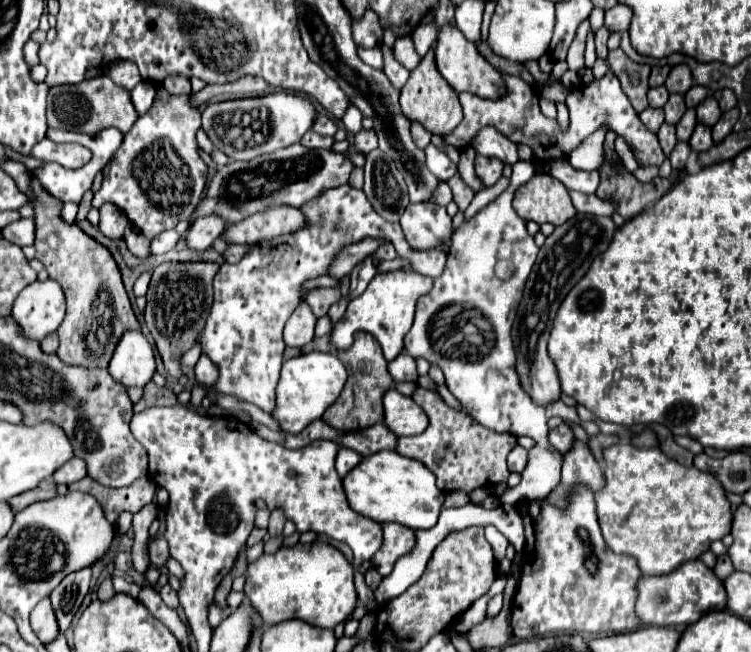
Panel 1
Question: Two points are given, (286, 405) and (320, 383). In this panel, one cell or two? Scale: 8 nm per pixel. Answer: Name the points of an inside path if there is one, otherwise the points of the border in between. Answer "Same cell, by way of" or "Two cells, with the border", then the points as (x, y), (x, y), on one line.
Same cell, by way of (310, 407)

